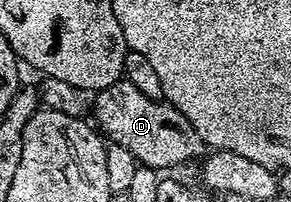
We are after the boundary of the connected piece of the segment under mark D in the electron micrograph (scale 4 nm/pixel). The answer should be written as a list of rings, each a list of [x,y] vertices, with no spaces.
[[[125,78],[94,93],[93,116],[94,112],[98,131],[110,143],[125,146],[125,150],[129,150],[129,154],[133,154],[133,158],[137,158],[144,168],[175,168],[186,160],[198,161],[206,157],[209,151],[201,134],[193,130],[189,118],[185,118],[181,110],[166,102],[145,98],[145,94],[141,94],[141,90],[137,90],[137,86]]]

